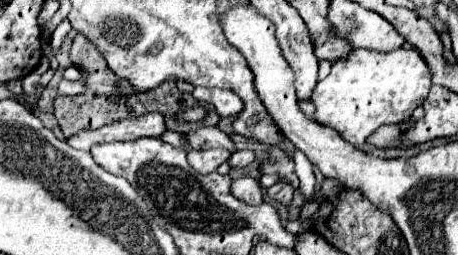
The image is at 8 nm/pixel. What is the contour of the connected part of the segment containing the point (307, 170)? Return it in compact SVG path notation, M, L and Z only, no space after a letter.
M293 148L293 162L295 162L295 172L299 176L299 182L301 182L301 192L311 198L313 196L313 190L315 190L315 176L313 176L313 164L309 162L309 158Z

